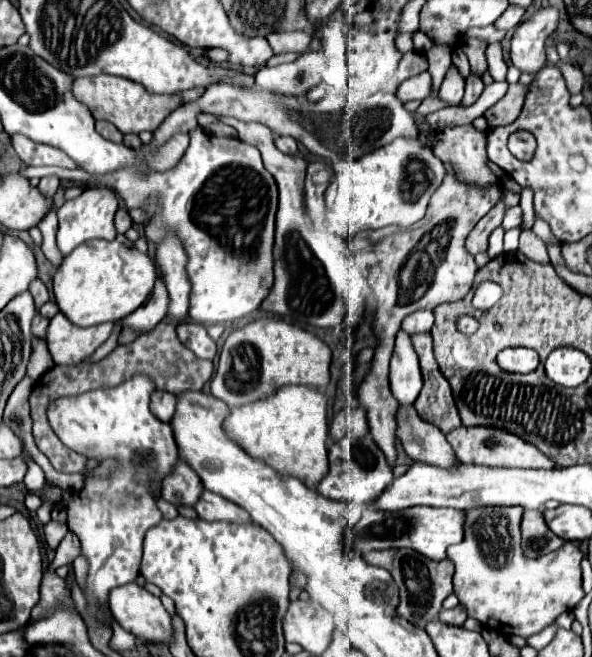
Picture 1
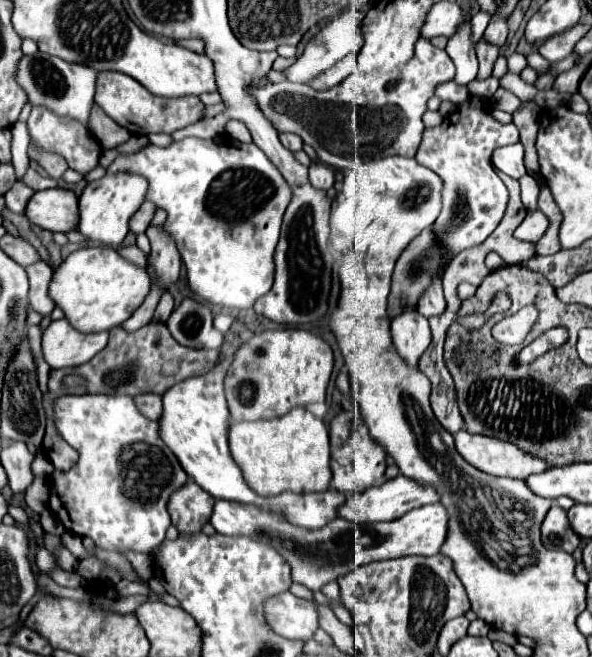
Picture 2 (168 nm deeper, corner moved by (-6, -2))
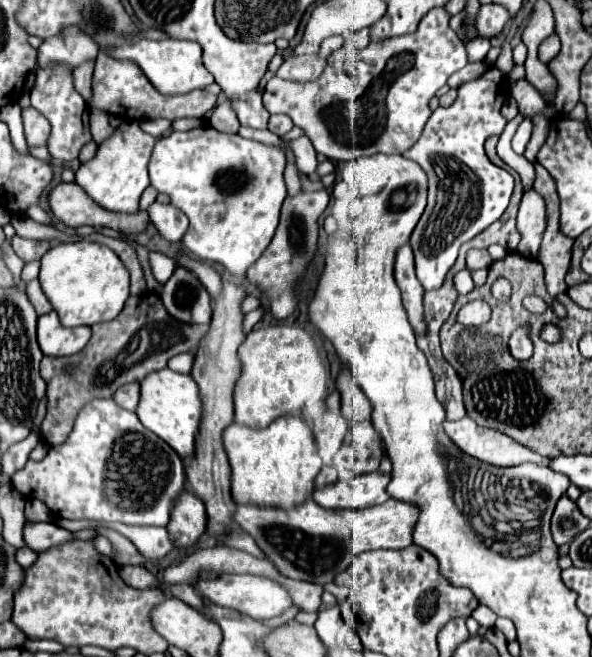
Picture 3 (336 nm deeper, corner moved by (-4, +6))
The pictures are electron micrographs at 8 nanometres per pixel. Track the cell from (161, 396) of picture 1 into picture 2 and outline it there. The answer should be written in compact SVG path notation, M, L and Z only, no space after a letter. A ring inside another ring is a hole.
M137 395L135 397L137 407L141 409L141 413L145 413L145 417L159 421L163 415L163 397L161 395Z

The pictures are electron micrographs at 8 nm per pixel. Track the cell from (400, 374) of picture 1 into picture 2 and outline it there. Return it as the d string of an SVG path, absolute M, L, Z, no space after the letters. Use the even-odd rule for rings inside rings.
M405 309L391 321L391 337L397 353L405 361L407 367L417 369L421 353L429 347L431 331L425 317L421 317L415 309Z

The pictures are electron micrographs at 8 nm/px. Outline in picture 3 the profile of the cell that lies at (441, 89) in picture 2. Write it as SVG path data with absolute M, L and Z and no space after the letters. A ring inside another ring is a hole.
M493 65L481 77L463 83L457 91L459 95L455 103L445 109L435 109L419 141L403 153L403 157L417 161L429 179L429 203L409 239L413 253L415 253L417 279L427 291L437 289L437 285L443 283L443 277L447 275L447 271L453 267L457 259L459 247L465 241L479 235L483 229L487 229L491 223L495 223L503 215L503 211L509 205L509 197L513 193L513 177L505 169L493 165L487 159L485 149L483 149L485 139L491 135L501 135L507 125L505 117L501 115L501 107L509 97L509 77Z

